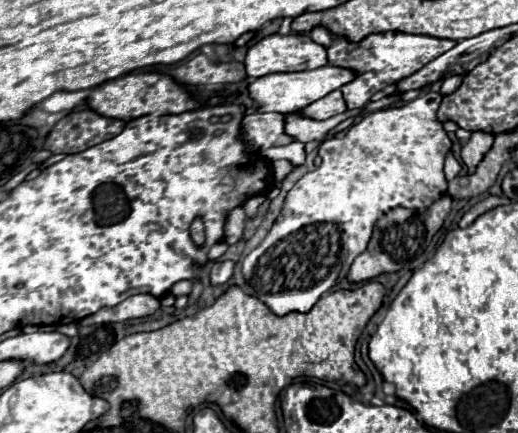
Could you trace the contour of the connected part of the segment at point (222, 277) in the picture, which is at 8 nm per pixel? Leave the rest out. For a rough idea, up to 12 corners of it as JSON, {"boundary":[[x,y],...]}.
{"boundary":[[233,260],[213,262],[211,284],[225,284],[233,276]]}

